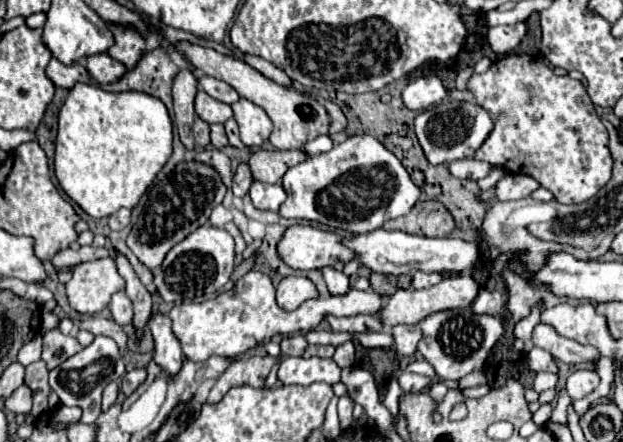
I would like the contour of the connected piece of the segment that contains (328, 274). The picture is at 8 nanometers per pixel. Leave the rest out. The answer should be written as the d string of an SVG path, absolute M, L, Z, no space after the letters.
M323 267L321 273L325 277L331 295L345 295L349 291L349 277L345 277L343 271L337 271L333 267Z

